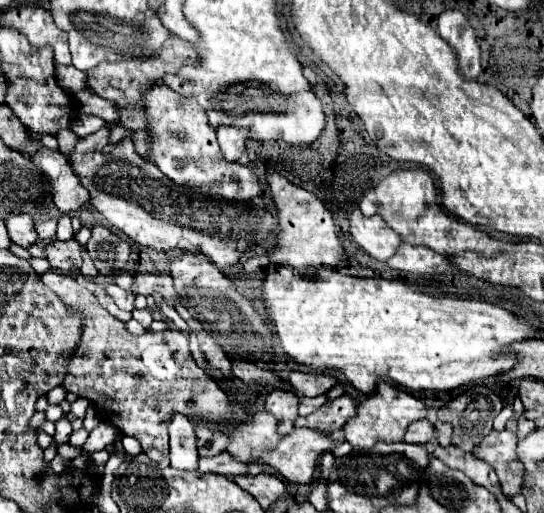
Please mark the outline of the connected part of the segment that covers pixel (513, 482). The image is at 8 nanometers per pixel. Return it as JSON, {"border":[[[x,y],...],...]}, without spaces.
{"border":[[[501,431],[495,433],[495,443],[491,445],[477,445],[473,453],[475,457],[487,461],[495,469],[495,473],[499,475],[501,487],[505,487],[505,495],[511,497],[511,495],[521,493],[523,467],[513,451],[515,441],[517,441],[515,431],[511,431],[511,437],[507,437],[509,431],[503,431],[503,433]]]}

